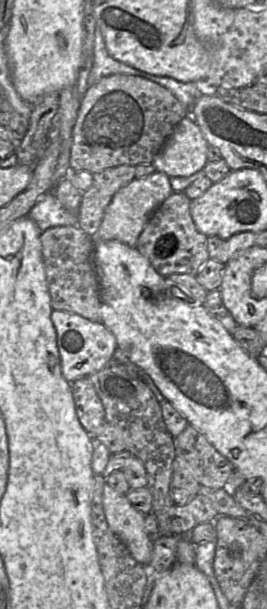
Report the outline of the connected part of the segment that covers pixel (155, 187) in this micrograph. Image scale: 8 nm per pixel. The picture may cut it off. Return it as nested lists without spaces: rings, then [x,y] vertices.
[[[155,171],[145,178],[135,178],[112,197],[95,240],[117,240],[136,248],[138,238],[152,214],[173,192],[170,177],[163,172]]]

